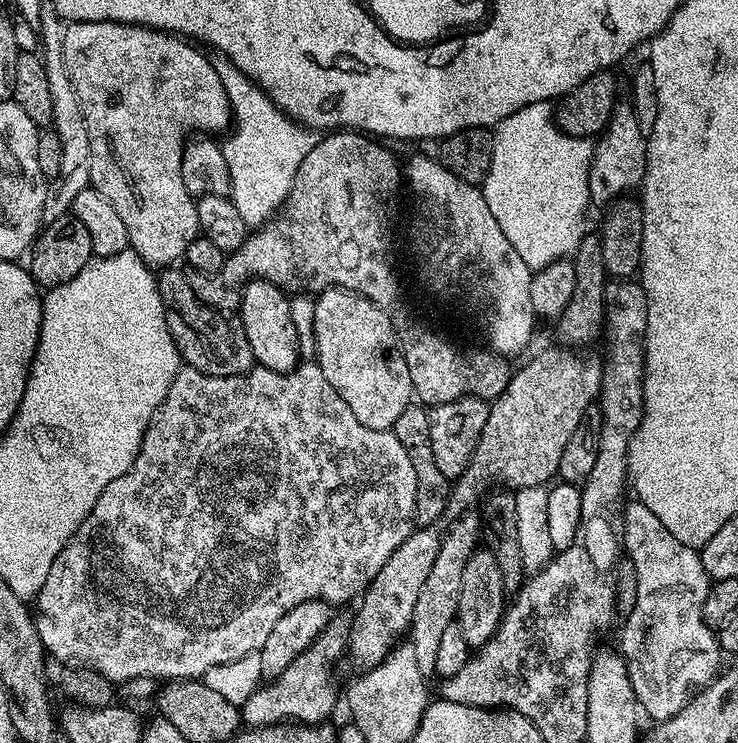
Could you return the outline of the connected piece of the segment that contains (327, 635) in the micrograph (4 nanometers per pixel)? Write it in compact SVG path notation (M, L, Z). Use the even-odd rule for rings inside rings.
M333 615L312 645L302 650L302 654L282 670L282 674L267 681L274 686L270 694L274 694L274 710L278 714L296 714L295 723L306 725L322 724L329 719L328 715L336 708L336 663L345 659L351 629L351 615Z

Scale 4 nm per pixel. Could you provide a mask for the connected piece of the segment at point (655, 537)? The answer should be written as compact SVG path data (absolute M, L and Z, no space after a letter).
M629 499L624 505L624 542L623 551L627 559L634 562L634 574L638 578L638 598L634 610L623 617L624 629L620 632L619 655L624 657L628 668L628 677L634 686L637 705L643 715L659 722L674 718L687 706L688 701L716 680L721 671L720 656L722 649L717 633L706 626L702 618L702 606L710 581L700 561L700 553L695 548L686 546L662 526L662 522L642 501Z

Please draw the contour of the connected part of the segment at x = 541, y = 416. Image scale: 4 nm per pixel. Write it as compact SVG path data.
M551 347L520 369L517 367L508 385L491 401L470 466L454 481L458 486L466 486L466 498L473 506L497 486L519 490L547 485L559 473L562 450L566 450L566 442L570 442L578 422L582 422L582 414L599 397L603 359L591 356L588 350Z

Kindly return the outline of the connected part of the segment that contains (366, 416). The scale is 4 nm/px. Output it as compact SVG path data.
M327 288L326 291L319 293L315 297L316 305L314 306L314 332L315 332L315 344L317 346L316 363L326 376L326 380L334 386L334 390L338 391L339 396L346 406L349 406L350 410L354 413L354 418L362 424L374 430L389 431L394 422L398 420L400 414L404 409L408 408L414 398L412 390L412 383L410 382L410 372L406 367L406 360L403 356L403 352L400 351L399 341L396 339L396 332L393 330L393 324L390 322L388 315L377 306L374 302L370 302L366 298L362 298L358 294L353 292L347 292L345 288Z

